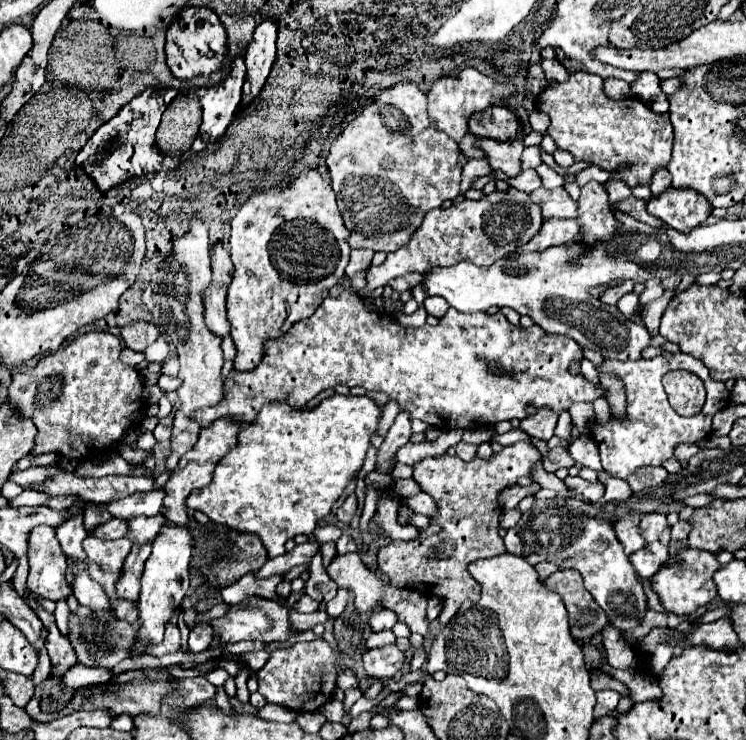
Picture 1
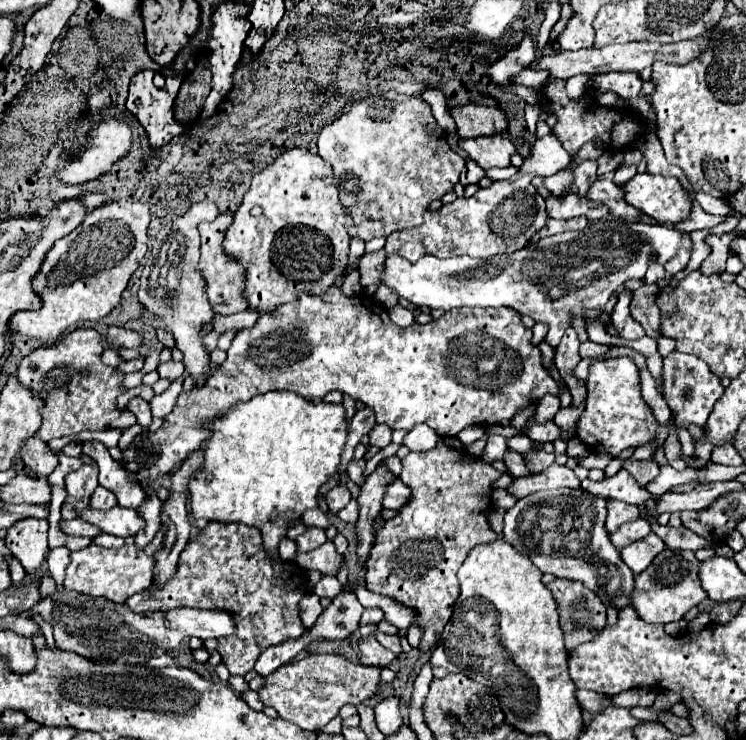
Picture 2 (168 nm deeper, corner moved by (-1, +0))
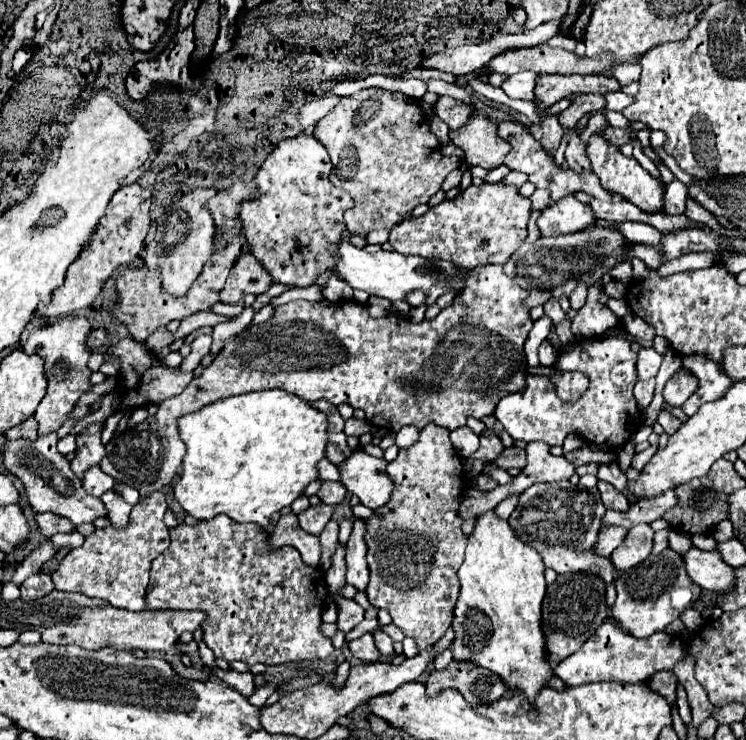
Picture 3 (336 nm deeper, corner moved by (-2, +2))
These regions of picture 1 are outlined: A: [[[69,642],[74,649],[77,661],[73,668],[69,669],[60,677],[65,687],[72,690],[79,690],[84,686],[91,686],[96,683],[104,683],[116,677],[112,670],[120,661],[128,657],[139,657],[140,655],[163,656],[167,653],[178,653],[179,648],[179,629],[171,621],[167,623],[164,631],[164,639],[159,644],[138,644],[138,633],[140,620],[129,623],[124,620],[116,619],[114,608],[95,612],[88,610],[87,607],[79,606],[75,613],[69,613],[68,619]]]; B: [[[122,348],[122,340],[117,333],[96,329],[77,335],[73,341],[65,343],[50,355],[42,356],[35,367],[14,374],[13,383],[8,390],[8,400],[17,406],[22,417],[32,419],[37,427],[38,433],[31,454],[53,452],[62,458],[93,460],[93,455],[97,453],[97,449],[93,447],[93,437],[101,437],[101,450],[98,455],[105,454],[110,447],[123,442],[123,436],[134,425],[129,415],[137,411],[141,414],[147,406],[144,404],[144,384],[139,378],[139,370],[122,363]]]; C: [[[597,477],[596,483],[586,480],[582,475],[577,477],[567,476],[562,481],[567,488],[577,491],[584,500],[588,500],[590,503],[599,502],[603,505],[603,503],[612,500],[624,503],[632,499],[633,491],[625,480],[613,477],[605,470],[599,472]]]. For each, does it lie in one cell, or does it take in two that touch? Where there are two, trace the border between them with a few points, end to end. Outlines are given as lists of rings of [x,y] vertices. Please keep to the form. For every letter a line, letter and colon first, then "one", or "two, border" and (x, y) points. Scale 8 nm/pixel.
A: two, border (77, 661), (87, 666), (104, 666), (111, 670)
B: one
C: two, border (599, 480), (604, 487), (603, 495), (599, 501)

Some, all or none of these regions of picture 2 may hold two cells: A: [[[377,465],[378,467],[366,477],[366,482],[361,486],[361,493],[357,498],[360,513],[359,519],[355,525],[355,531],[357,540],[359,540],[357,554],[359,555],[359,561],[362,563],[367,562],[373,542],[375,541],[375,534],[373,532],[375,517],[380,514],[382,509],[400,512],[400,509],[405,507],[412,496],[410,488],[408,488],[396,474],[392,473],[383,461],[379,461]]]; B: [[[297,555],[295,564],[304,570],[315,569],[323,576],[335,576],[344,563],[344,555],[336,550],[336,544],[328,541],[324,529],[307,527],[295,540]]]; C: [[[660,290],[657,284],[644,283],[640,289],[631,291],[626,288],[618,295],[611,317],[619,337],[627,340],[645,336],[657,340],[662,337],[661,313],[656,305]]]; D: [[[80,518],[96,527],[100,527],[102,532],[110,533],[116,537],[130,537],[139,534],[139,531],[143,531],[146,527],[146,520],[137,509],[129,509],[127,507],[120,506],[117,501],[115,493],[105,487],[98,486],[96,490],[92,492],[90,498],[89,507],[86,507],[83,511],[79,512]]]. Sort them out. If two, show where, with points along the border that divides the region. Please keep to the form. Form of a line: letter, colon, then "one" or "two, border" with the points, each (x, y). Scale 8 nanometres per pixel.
A: two, border (397, 478), (385, 490), (381, 501), (383, 508)
B: two, border (327, 540), (313, 550), (297, 554)
C: two, border (633, 291), (628, 305), (629, 313), (643, 328), (645, 335)
D: two, border (119, 504), (102, 511), (89, 507)

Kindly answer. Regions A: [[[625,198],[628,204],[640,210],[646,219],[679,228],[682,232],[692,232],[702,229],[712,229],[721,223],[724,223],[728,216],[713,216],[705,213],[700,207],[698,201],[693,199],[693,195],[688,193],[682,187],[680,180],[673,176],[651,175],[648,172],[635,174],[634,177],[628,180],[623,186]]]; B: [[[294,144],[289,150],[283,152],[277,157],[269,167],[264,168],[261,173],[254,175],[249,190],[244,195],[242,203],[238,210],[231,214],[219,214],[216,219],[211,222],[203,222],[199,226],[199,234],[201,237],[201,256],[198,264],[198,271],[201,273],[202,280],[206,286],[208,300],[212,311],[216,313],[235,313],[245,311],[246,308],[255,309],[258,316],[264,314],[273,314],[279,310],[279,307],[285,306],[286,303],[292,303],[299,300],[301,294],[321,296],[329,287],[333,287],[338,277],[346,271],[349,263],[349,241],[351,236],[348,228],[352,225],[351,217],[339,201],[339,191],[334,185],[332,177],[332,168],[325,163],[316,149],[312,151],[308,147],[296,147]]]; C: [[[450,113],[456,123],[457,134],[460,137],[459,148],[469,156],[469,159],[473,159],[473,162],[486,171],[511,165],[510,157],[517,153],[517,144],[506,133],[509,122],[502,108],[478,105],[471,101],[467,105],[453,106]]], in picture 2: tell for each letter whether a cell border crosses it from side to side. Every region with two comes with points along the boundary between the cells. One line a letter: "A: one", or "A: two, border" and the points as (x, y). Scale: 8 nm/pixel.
A: two, border (693, 199), (689, 216), (673, 226)
B: two, border (232, 215), (222, 241), (222, 249), (243, 269), (244, 285), (241, 296), (247, 307)
C: two, border (505, 133), (482, 135), (460, 138)

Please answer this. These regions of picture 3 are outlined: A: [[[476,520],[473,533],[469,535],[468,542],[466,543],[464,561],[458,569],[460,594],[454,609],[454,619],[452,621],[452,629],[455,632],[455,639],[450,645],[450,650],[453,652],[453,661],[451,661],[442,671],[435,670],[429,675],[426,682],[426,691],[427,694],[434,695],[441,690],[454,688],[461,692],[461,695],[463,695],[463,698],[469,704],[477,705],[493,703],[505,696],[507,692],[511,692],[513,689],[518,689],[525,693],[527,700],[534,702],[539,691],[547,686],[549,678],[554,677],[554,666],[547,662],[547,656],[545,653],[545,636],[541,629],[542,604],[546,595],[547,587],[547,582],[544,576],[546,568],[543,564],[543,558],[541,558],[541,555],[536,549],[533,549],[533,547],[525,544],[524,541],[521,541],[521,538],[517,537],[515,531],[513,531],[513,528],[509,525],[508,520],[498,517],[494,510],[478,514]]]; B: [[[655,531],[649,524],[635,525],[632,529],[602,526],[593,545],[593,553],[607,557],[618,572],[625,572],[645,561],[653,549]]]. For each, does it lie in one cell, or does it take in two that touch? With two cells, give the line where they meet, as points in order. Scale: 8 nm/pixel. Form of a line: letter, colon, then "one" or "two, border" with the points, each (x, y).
A: two, border (453, 660), (468, 659), (488, 668), (502, 680), (507, 691)
B: two, border (628, 529), (624, 538), (608, 558)

